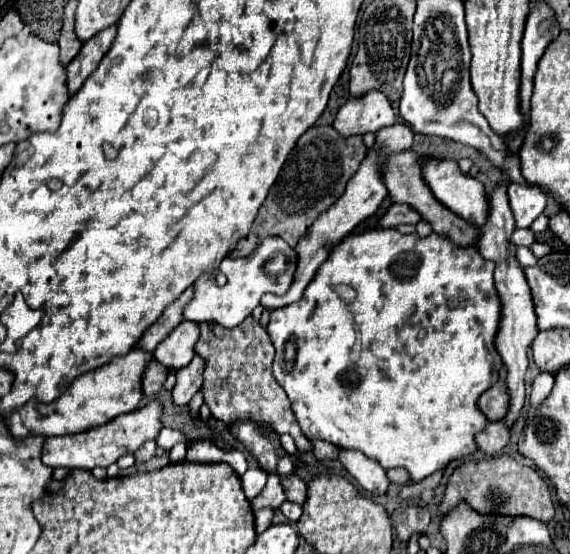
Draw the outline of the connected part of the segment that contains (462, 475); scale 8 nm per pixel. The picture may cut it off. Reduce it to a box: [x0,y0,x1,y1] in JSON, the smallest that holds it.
[439,456,553,522]

